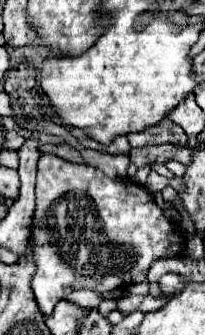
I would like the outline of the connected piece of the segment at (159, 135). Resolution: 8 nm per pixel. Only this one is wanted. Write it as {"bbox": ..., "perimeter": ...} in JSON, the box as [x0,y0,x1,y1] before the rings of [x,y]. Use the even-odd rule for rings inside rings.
{"bbox":[128,118,188,148],"perimeter":[[[166,118],[164,122],[160,122],[160,126],[154,126],[150,130],[138,132],[138,134],[130,134],[128,136],[132,148],[144,148],[144,146],[158,146],[158,144],[174,144],[174,146],[186,146],[188,138],[184,134],[184,130],[170,122],[170,118]]]}

